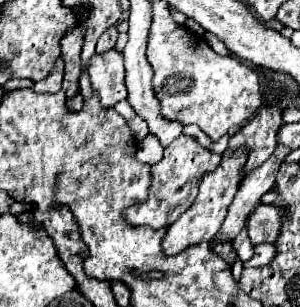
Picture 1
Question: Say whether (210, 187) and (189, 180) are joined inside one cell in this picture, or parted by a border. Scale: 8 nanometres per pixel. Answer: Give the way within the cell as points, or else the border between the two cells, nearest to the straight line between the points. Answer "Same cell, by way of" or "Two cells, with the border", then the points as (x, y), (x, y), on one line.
Two cells, with the border (167, 228), (193, 205), (198, 195), (201, 179), (205, 176), (205, 173), (217, 169), (221, 164), (222, 155)

